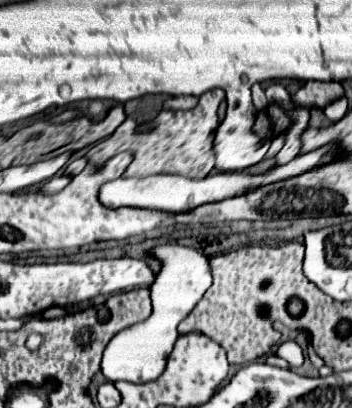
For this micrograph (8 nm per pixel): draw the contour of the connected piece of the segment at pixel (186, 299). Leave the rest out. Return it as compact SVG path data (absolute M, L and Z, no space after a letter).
M164 244L154 246L152 256L162 264L160 274L156 276L154 284L150 286L152 292L152 316L144 322L128 326L120 330L106 346L102 358L102 374L110 382L126 380L126 382L152 382L156 380L164 368L168 354L174 348L178 338L176 326L190 314L190 310L198 304L204 292L212 284L212 274L208 268L208 258L194 248L178 246L178 244Z

